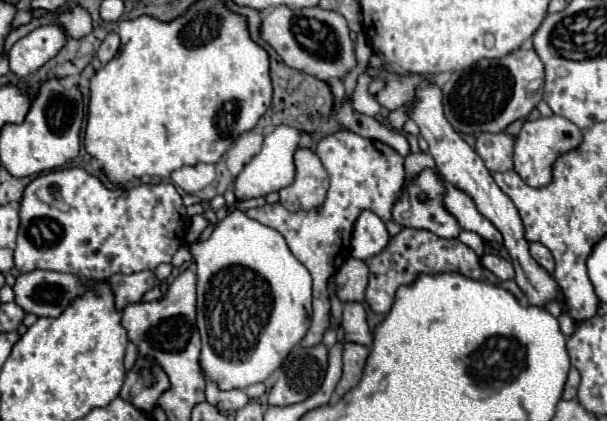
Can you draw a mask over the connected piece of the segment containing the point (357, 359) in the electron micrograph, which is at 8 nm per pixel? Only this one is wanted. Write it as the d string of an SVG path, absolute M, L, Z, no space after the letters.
M357 343L343 345L343 377L337 385L339 397L343 397L349 389L353 389L359 383L367 355L369 355L369 347L365 345L357 345Z

